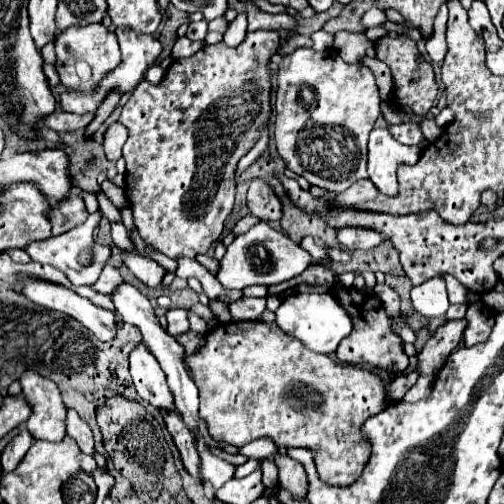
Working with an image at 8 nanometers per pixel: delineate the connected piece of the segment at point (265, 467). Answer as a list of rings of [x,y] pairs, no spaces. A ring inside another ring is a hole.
[[[272,458],[260,460],[260,470],[262,470],[262,482],[268,490],[276,490],[278,486],[278,468]]]

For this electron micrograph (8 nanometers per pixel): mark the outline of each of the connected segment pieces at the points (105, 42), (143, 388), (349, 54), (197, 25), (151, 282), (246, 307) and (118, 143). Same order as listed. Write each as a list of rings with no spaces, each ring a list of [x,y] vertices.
[[[104,24],[90,26],[72,26],[56,32],[56,70],[60,74],[60,82],[68,90],[90,90],[96,86],[112,68],[120,64],[120,48],[118,38]]]
[[[138,344],[136,350],[130,354],[130,374],[134,380],[136,392],[140,394],[142,400],[150,402],[152,406],[164,412],[174,412],[174,400],[164,380],[164,372],[158,360],[144,344]]]
[[[336,32],[334,36],[336,36],[334,48],[338,50],[340,58],[344,58],[346,62],[358,62],[366,54],[366,48],[372,44],[364,34]]]
[[[200,20],[200,22],[190,22],[188,24],[188,38],[190,40],[198,40],[202,42],[206,38],[206,32],[208,32],[208,22],[206,20]]]
[[[122,252],[124,256],[124,264],[130,272],[134,272],[136,278],[140,278],[146,286],[156,288],[162,284],[162,278],[166,274],[166,268],[162,268],[160,264],[140,256],[138,252]]]
[[[240,298],[232,302],[228,308],[234,320],[254,320],[264,312],[266,298]]]
[[[115,122],[108,128],[106,136],[104,136],[104,150],[106,150],[106,158],[116,162],[122,156],[122,146],[128,138],[128,130],[122,128],[120,122]]]

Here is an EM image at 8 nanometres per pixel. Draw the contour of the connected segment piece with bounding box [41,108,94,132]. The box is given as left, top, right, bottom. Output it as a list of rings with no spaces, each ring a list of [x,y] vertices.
[[[58,108],[52,116],[44,118],[41,124],[52,128],[52,130],[56,130],[56,132],[72,132],[72,130],[88,126],[92,118],[94,118],[94,114],[78,116],[78,114],[68,114],[68,112],[64,112],[64,110]]]

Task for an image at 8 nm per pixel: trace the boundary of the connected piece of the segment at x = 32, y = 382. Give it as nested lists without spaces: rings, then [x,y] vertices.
[[[26,372],[20,378],[20,384],[22,394],[32,408],[30,418],[26,422],[26,428],[32,434],[32,438],[48,442],[64,440],[66,406],[62,402],[58,386],[36,372]]]

